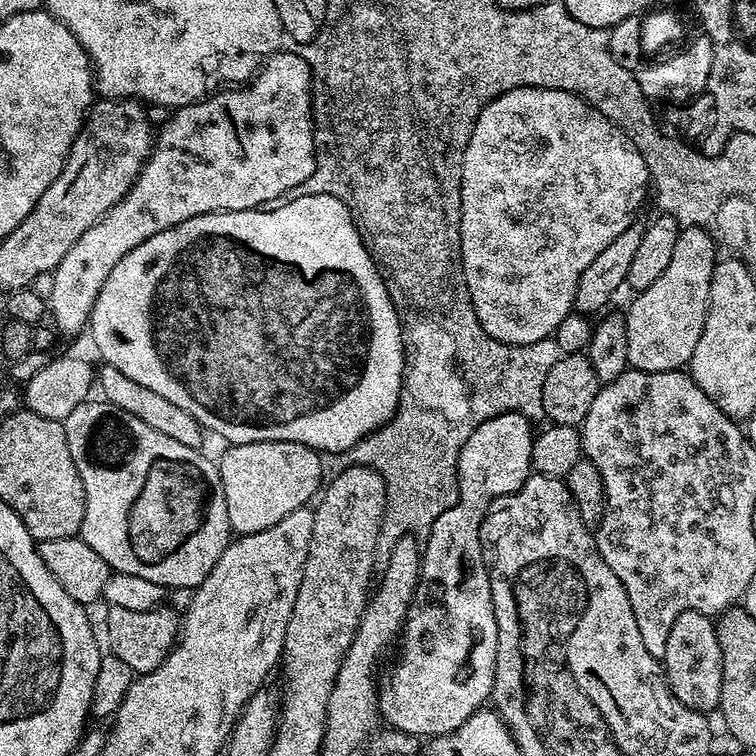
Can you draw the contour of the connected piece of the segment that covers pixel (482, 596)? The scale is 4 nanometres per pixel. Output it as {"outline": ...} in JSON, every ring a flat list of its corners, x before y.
{"outline":[[503,412,482,422,482,426,478,426,478,430,466,438,466,446,462,446,458,454,456,504,450,506,450,510,442,510,426,533,428,541,422,544,420,557,420,583,416,586,412,607,408,609,408,617,398,637,400,665,389,674,388,688,381,687,378,692,378,707,383,723,388,723,395,731,417,738,445,736,458,730,466,718,489,703,496,677,498,622,494,618,494,602,484,546,480,542,480,527,489,506,498,498,517,492,533,471,532,428,533,421,521,412]]}

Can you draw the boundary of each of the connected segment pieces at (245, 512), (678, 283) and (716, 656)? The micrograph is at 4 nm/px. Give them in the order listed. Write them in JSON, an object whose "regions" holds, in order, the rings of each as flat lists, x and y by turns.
{"regions":[[[263,440,234,444,225,449,225,452,218,456,218,467,222,478,222,490,226,498,226,514,233,533,249,536,266,530,274,526,274,522,282,522,286,514,305,507,309,503,308,499,312,495,313,499,321,491,325,475,320,465,321,453,315,448,285,440]],[[698,226,681,227,678,242,674,242,674,255,670,266,666,266,662,278,654,286,646,286,635,293,632,305,626,308,626,354,629,368,643,372,675,372,683,369,691,361,694,346,702,338,702,326,706,326,706,314,710,302,710,282,718,259,716,239]],[[686,610,678,614,674,626,670,626,670,638,666,638,666,654,662,657,662,667,668,682,668,689,675,694,682,706,692,708,705,714,719,709,722,694,722,646,718,642,718,634,713,617]]]}

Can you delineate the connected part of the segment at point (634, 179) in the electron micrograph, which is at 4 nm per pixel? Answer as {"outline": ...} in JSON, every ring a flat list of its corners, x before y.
{"outline":[[519,88,518,90,510,90,506,94,502,94,498,98,494,98,489,104,483,108,478,114,478,118,474,122,474,130,470,134,470,142,464,151,464,161,462,162,462,186,460,187,460,257,462,258,462,270,466,278,466,286,470,290,470,298,474,302,474,314,478,314,478,322,482,322,482,330,486,330,486,334,490,334,490,338,494,338,503,344,513,346,523,346,533,344,539,340,549,339,558,330,558,326,562,326,565,318,573,315,574,305,576,303,576,291,578,290,578,278,582,278,582,270,586,270,586,266,590,266,590,262,594,262,594,258,598,258,598,254,602,254,602,250,606,250,606,246,610,246,610,242,614,242,614,238,618,238,618,234,622,234,622,230,626,230,637,219,636,211,640,208,640,203,644,200,644,195,650,192,650,177,648,175,648,167,642,158,642,154,638,154,638,150,634,146,634,142,630,142,630,138,622,131,618,125,610,122,610,118,603,116,598,110,594,110,580,96,570,94,566,90,550,90,549,88]]}

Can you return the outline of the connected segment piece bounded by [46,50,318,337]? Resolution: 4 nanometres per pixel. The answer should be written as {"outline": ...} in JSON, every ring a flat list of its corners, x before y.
{"outline":[[281,50,275,52,273,56,268,57,260,65,256,75,243,86,228,86,223,90,217,90,205,96,204,99,197,100,195,104,187,104,175,109,169,116,172,117,161,128,159,125,154,136,152,153,149,154,148,161,140,168,130,190,102,219,94,222,94,226,90,226,90,230,86,230,86,234,82,234,82,238,78,238,74,242,74,246,70,246,70,250,66,250,66,258,62,258,62,262,58,262,58,266,50,274,52,289,46,292,46,308,50,313,50,320,52,316,53,321,51,320,51,323,54,325,55,331,61,337,76,336,83,328,85,331,89,327,94,302,98,302,98,294,102,290,102,286,106,286,106,278,110,278,110,270,114,270,114,266,118,266,118,262,122,262,122,258,126,258,126,254,130,254,134,250,134,246,142,246,142,242,146,242,146,238,154,238,154,234,162,234,162,230,170,230,170,226,178,226,178,222,186,222,190,218,201,216,207,212,250,212,263,209,265,206,287,197,294,186,306,182,306,178,310,178,316,169,318,145,316,145,315,138,312,137,312,120,314,121,312,71,306,62,306,58,299,51,287,52,287,50]]}

